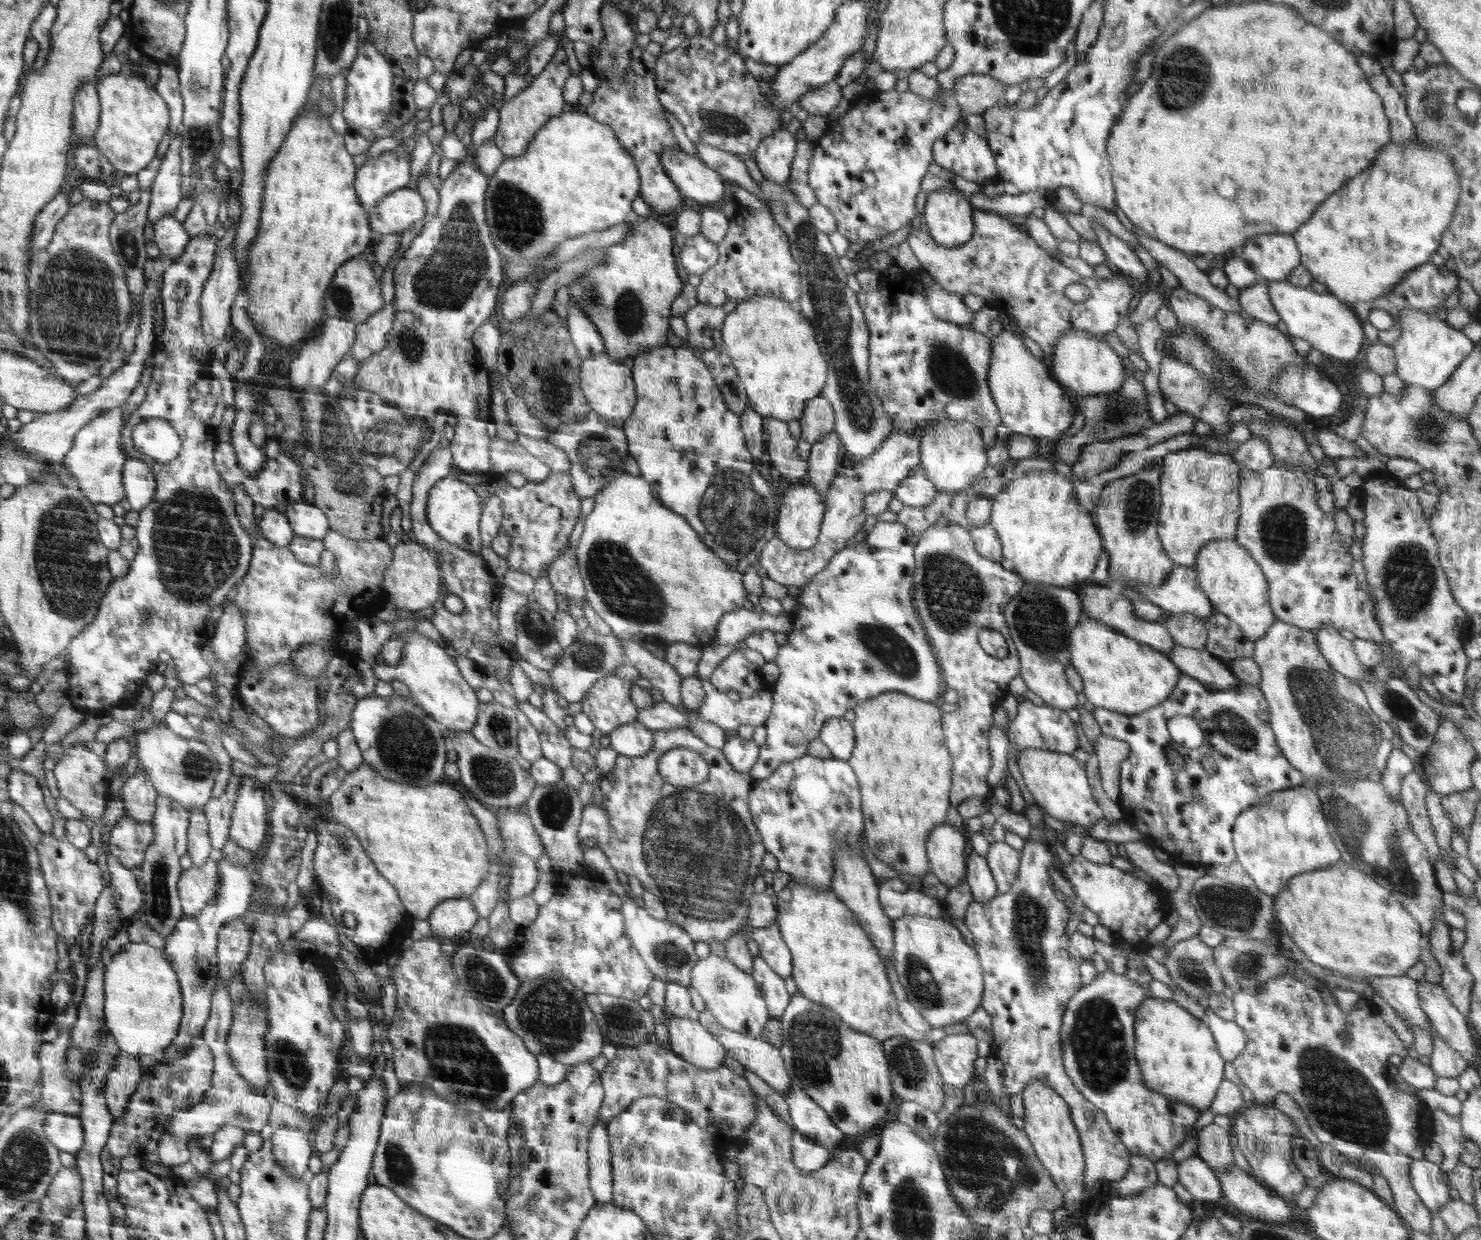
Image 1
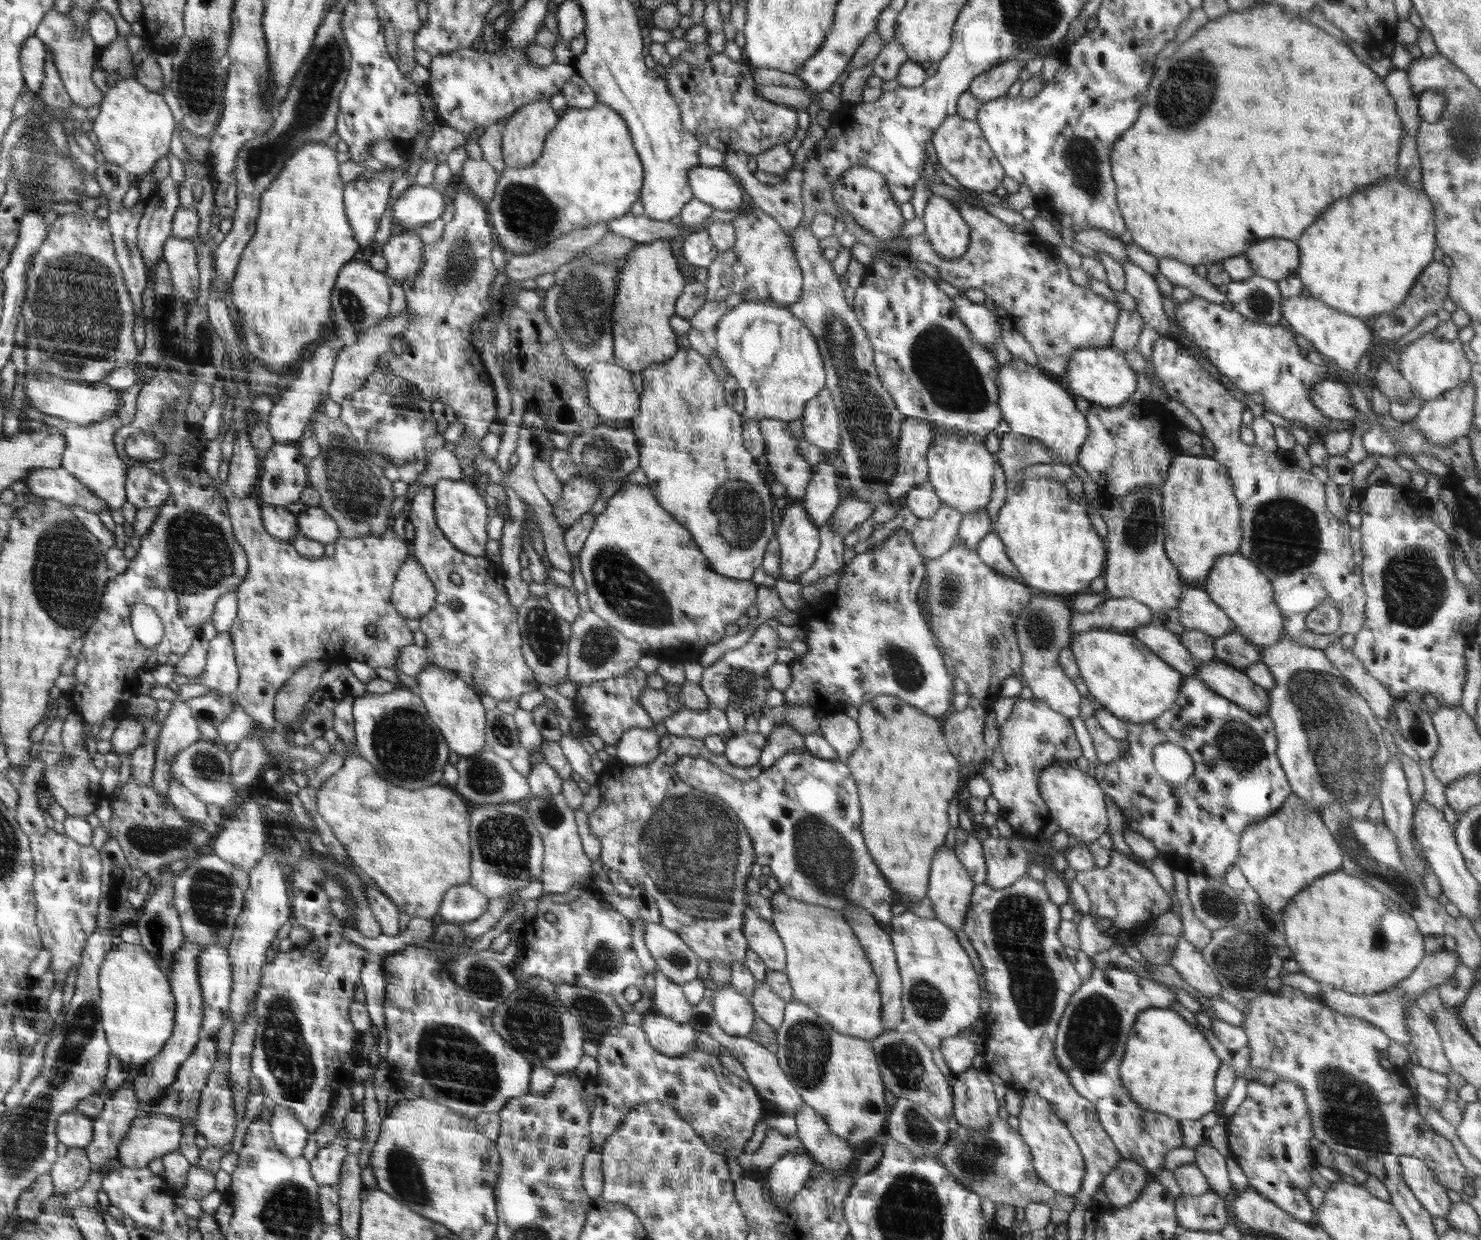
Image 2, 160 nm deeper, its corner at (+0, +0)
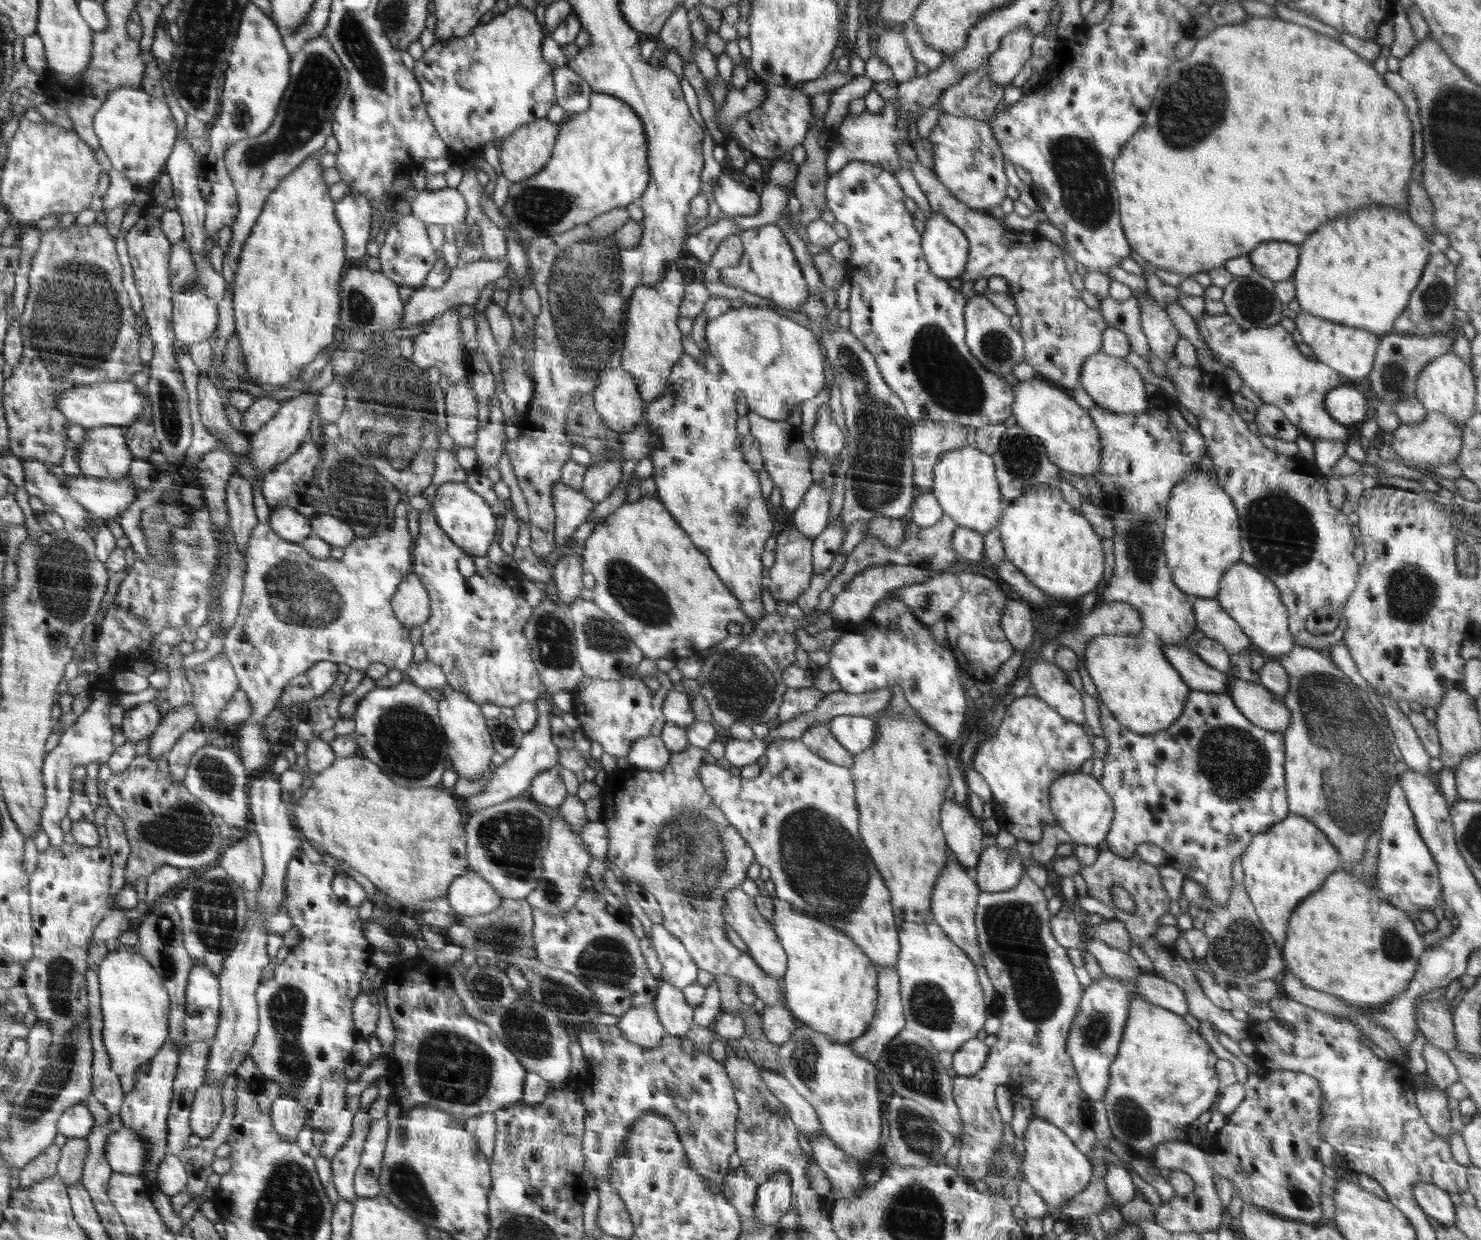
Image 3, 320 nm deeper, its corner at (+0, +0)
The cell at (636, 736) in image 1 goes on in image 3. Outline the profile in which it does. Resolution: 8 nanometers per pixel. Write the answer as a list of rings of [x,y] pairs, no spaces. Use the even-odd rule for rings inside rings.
[[[666,735],[646,736],[634,742],[626,759],[638,769],[658,771],[669,763],[670,753]]]

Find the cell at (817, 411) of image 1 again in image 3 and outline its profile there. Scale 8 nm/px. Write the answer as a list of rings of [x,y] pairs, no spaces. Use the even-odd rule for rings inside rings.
[[[828,402],[824,403],[817,412],[816,424],[812,436],[819,454],[822,454],[828,461],[840,456],[845,448],[845,436],[842,430],[836,425],[830,415]]]

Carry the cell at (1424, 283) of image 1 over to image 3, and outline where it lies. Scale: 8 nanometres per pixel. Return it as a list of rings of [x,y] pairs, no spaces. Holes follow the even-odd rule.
[[[1434,250],[1424,267],[1418,286],[1410,294],[1404,312],[1393,322],[1392,332],[1416,336],[1456,334],[1456,327],[1452,325],[1457,319],[1454,315],[1454,309],[1457,308],[1454,294],[1454,289],[1456,289],[1455,267],[1444,253]]]

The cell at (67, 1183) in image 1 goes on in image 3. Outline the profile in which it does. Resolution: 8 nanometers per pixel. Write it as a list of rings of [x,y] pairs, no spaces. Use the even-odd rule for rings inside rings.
[[[69,1138],[61,1149],[61,1159],[57,1164],[58,1176],[70,1188],[76,1181],[81,1182],[83,1164],[88,1156],[88,1139]]]

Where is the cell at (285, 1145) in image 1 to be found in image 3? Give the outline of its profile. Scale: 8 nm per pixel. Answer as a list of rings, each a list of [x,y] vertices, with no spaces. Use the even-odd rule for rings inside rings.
[[[294,1094],[279,1095],[268,1114],[275,1130],[279,1131],[287,1141],[296,1141],[296,1135],[306,1124],[304,1106],[296,1102]]]

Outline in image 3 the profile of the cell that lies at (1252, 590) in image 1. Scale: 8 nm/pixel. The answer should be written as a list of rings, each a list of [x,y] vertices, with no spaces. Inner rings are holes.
[[[1239,561],[1228,567],[1220,579],[1220,588],[1215,599],[1240,626],[1244,635],[1270,656],[1288,654],[1295,645],[1289,632],[1288,611],[1280,600],[1277,586],[1252,566]]]

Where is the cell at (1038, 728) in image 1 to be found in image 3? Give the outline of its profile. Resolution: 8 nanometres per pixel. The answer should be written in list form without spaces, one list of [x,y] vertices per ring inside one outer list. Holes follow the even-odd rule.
[[[1034,695],[1014,698],[1006,708],[996,735],[974,751],[974,770],[989,784],[992,793],[993,817],[1001,829],[1010,832],[1017,840],[1038,842],[1044,832],[1044,824],[1056,826],[1057,820],[1049,807],[1051,784],[1069,773],[1078,773],[1082,764],[1092,757],[1091,742],[1082,725],[1062,718],[1051,706]]]

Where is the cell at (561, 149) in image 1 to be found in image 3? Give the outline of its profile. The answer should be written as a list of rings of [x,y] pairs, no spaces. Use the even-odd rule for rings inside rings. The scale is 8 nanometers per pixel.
[[[593,92],[589,101],[588,110],[573,115],[563,124],[547,166],[527,180],[512,182],[510,185],[500,212],[511,222],[511,227],[524,244],[540,237],[565,233],[575,226],[590,223],[592,219],[614,208],[628,206],[643,196],[652,180],[652,170],[647,159],[648,136],[636,110],[622,99],[600,92]]]

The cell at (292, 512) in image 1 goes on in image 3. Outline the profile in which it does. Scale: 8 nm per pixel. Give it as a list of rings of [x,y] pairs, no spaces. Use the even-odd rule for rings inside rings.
[[[328,512],[325,514],[317,513],[310,520],[310,528],[312,535],[324,540],[331,547],[346,548],[358,538],[352,527]]]

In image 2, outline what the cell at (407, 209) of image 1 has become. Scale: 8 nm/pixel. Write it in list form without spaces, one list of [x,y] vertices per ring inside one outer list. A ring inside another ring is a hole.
[[[433,184],[412,185],[394,201],[393,219],[404,229],[416,230],[427,222],[441,218],[446,208],[444,189]]]

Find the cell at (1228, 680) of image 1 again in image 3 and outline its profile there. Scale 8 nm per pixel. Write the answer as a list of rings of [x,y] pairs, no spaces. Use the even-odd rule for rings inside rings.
[[[1228,672],[1226,674],[1229,676],[1229,686],[1227,686],[1226,694],[1232,697],[1235,705],[1248,720],[1251,720],[1256,726],[1271,730],[1272,732],[1284,734],[1287,731],[1289,722],[1291,721],[1290,713],[1279,696],[1275,696],[1271,690],[1268,690],[1260,683],[1256,684],[1246,680],[1240,680],[1231,676]]]

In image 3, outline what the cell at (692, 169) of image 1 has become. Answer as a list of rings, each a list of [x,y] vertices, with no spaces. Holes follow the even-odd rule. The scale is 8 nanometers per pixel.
[[[720,175],[712,189],[714,200],[724,215],[748,216],[758,214],[761,196],[729,175]]]

